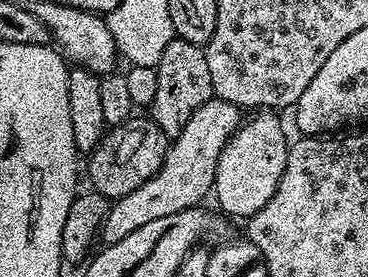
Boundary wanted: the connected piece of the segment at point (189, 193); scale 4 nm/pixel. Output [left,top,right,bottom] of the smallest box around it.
[102,99,242,244]

